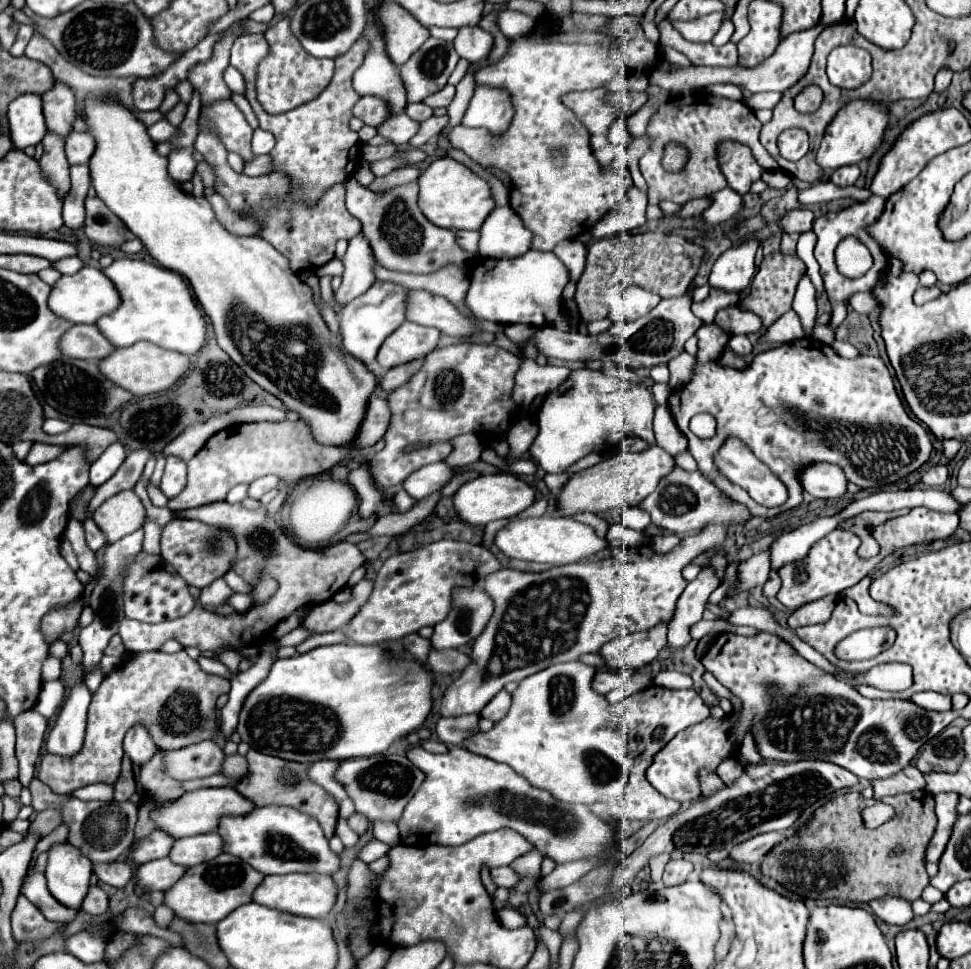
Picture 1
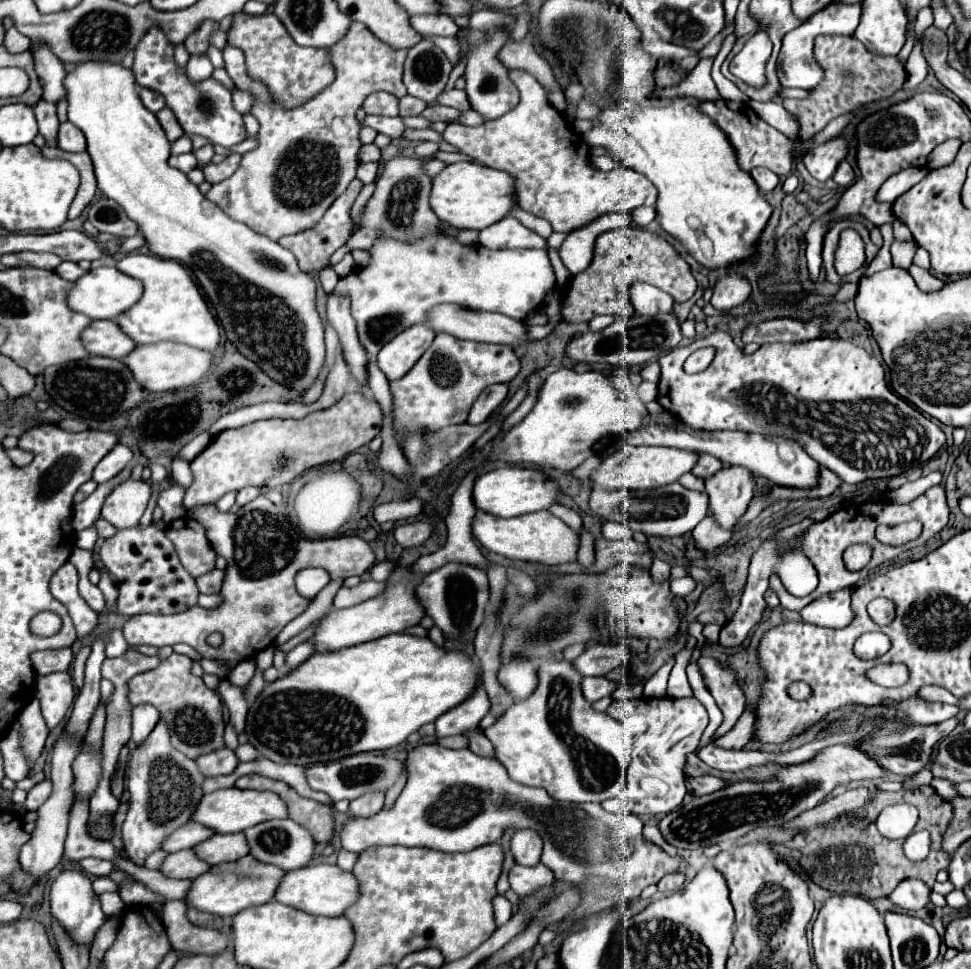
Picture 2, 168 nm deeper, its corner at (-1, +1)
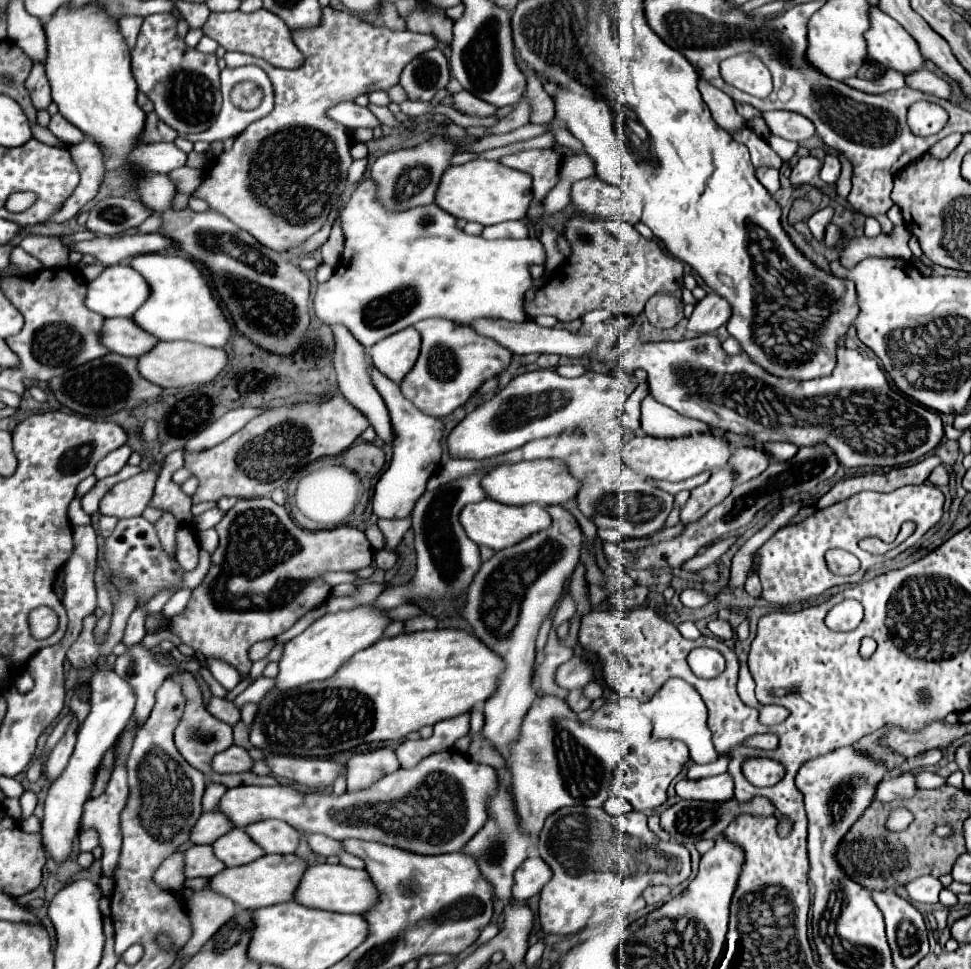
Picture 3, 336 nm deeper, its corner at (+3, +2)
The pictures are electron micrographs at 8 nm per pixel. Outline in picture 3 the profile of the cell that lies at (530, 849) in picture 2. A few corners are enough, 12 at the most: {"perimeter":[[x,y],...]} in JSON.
{"perimeter":[[542,695],[510,749],[520,825],[602,807],[618,731]]}

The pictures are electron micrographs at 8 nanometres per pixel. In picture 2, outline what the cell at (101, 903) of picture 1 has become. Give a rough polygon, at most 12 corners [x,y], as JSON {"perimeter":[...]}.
{"perimeter":[[118,892],[100,894],[102,910],[118,914]]}

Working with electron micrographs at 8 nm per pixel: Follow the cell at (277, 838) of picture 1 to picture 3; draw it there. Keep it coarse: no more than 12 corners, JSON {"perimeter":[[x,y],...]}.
{"perimeter":[[278,819],[244,831],[266,853],[294,853],[300,833]]}

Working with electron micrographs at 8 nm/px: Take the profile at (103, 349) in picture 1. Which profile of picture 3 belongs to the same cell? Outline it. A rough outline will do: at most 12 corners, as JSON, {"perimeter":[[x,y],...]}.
{"perimeter":[[132,319],[104,321],[100,341],[124,357],[158,343]]}

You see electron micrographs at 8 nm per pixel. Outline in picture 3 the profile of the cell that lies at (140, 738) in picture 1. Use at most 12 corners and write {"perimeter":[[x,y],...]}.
{"perimeter":[[142,643],[116,657],[114,671],[134,687],[142,725],[156,689],[174,667],[158,663]]}

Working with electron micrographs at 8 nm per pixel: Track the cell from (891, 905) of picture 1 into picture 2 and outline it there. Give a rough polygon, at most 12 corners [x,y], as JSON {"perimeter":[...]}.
{"perimeter":[[902,880],[888,898],[904,910],[928,904],[922,880]]}

